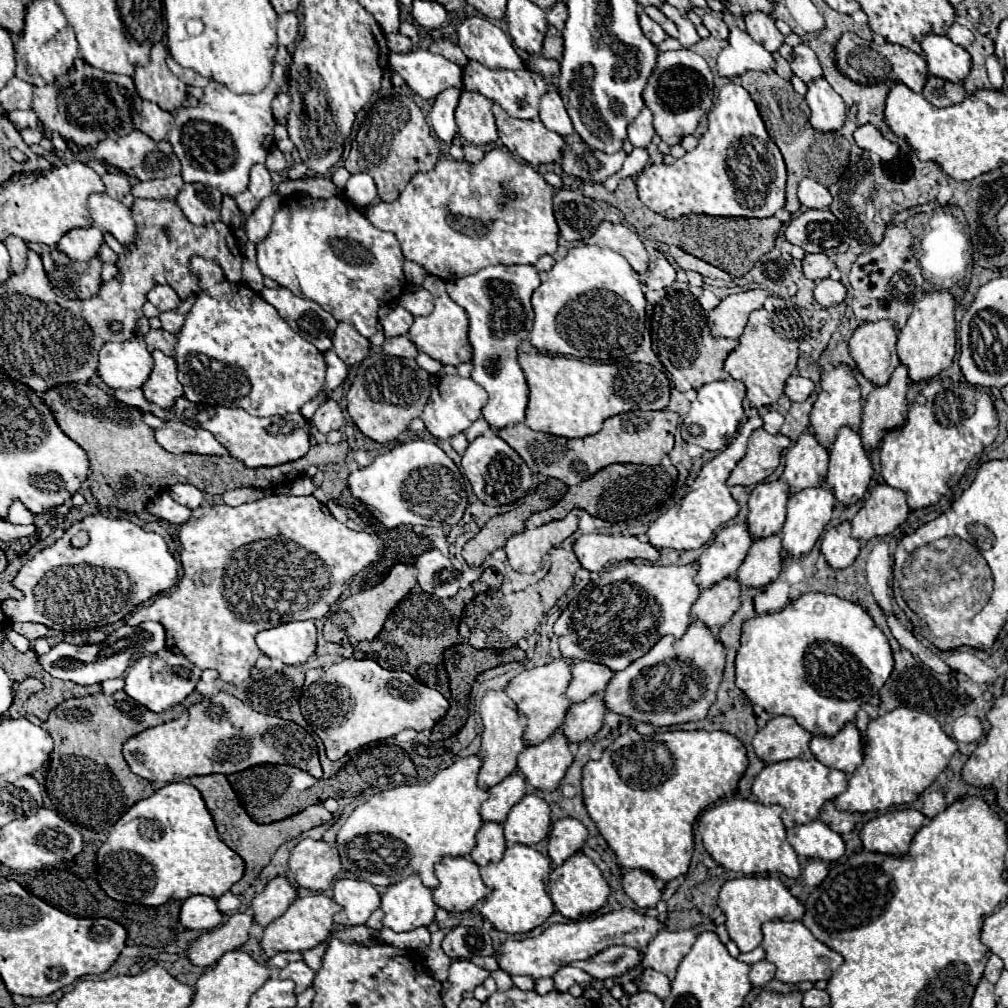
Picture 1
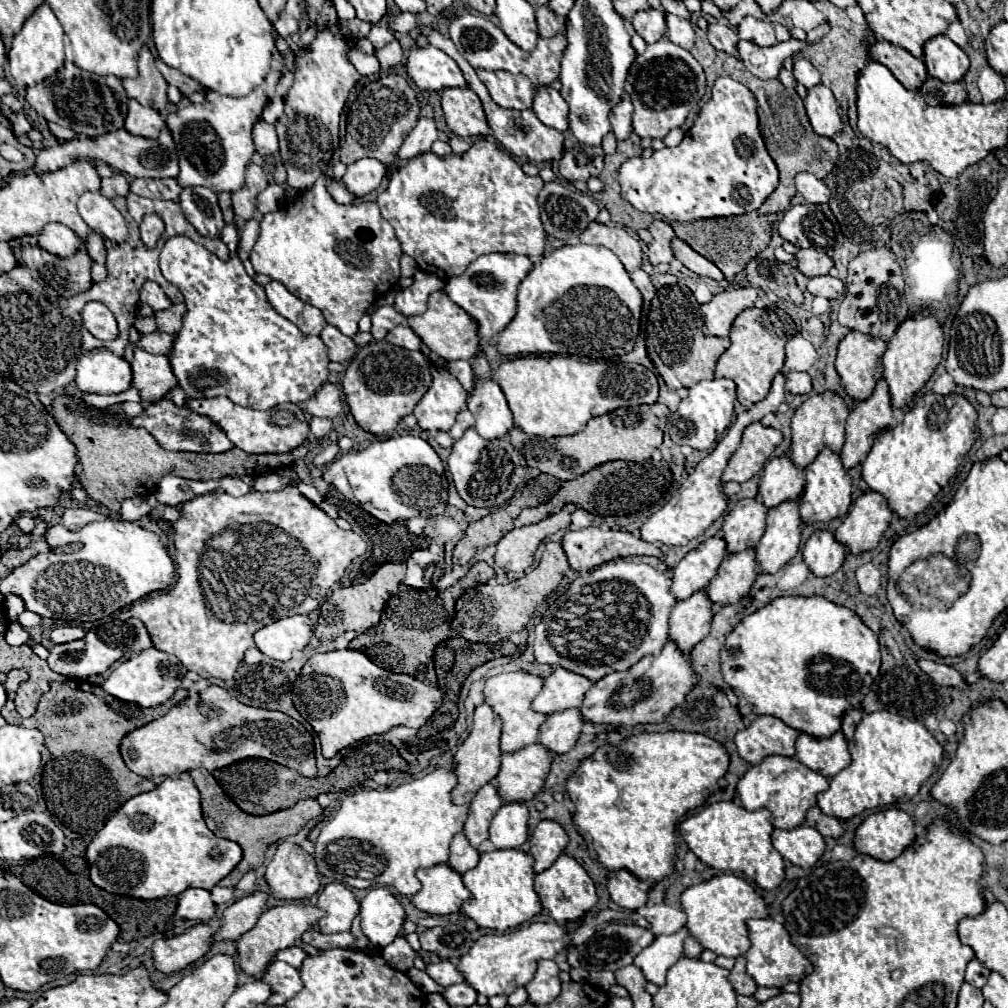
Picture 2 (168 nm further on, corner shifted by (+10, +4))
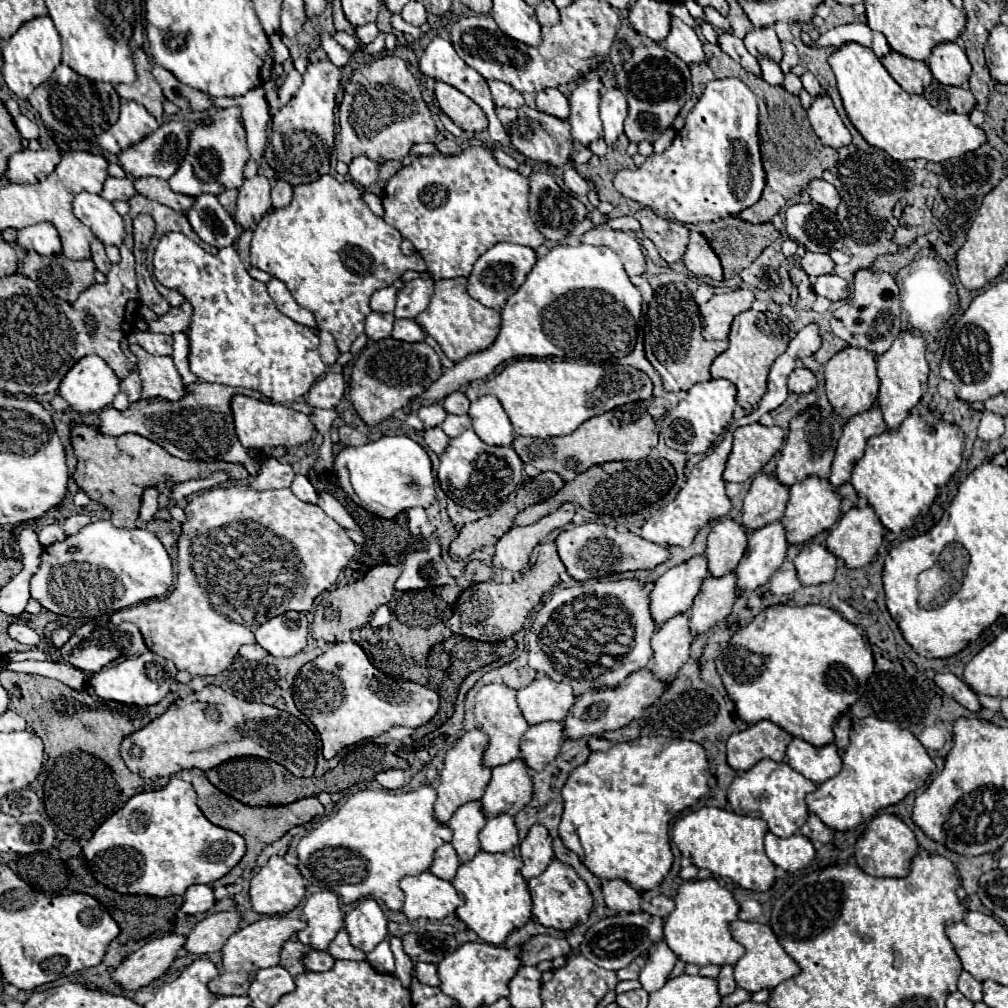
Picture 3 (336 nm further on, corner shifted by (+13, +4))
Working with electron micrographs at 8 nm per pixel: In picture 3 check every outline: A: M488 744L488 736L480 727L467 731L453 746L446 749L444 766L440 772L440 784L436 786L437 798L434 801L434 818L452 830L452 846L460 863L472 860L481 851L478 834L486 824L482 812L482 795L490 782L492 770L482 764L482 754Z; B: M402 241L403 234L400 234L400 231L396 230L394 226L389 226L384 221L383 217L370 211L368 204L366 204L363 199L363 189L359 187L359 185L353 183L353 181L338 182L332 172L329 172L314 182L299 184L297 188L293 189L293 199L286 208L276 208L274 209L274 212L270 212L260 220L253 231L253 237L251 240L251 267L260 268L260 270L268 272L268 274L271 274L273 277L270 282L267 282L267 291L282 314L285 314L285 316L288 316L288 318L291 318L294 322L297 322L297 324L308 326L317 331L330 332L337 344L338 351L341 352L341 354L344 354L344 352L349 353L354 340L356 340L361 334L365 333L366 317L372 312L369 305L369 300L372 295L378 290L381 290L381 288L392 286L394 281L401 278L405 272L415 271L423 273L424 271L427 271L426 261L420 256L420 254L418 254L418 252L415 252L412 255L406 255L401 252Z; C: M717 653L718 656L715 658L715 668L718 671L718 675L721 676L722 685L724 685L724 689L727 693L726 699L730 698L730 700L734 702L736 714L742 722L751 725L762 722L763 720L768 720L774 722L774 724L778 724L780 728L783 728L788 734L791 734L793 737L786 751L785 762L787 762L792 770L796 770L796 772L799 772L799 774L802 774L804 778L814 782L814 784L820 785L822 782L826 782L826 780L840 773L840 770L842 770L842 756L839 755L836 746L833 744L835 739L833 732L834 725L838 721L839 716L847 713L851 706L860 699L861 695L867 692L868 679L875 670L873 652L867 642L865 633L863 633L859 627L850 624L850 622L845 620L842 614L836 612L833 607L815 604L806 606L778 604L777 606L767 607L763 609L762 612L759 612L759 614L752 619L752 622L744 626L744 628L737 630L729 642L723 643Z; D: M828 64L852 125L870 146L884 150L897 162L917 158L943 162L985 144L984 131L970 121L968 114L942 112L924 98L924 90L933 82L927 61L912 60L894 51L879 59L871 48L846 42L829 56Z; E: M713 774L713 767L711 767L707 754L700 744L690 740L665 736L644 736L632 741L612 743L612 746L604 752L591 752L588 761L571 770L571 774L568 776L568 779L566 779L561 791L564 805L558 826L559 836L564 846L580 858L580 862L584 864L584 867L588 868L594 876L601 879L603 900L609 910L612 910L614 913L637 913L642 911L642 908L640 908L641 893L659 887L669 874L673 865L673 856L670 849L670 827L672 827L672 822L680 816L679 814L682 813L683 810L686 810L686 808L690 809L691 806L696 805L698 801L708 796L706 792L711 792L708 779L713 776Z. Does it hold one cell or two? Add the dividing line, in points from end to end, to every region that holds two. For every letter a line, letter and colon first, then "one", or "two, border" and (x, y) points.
A: two, border (478, 801), (467, 801), (464, 803), (449, 818), (447, 824)
B: two, border (273, 277), (277, 277), (286, 286), (289, 293), (311, 313), (315, 320), (316, 329)
C: two, border (793, 737), (801, 737), (817, 747), (827, 743), (832, 744)
D: two, border (881, 59), (881, 64), (889, 75), (905, 91), (922, 95)
E: two, border (601, 879), (619, 877), (641, 892)

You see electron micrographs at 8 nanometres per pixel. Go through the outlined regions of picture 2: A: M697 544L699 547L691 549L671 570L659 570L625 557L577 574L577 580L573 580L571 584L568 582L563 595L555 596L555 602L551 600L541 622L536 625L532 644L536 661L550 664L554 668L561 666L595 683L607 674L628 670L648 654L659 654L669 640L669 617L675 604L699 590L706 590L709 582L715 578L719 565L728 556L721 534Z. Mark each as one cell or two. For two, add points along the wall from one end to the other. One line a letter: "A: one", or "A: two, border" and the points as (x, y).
A: two, border (671, 570), (672, 583), (670, 591), (678, 600)

